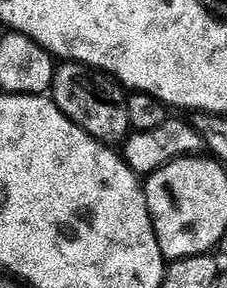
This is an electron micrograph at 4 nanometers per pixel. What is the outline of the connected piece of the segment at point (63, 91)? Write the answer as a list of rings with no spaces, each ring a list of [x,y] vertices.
[[[62,62],[55,67],[54,81],[49,90],[55,106],[76,126],[80,126],[101,144],[120,146],[127,143],[127,136],[132,129],[128,118],[128,102],[130,96],[114,77],[87,64]]]

